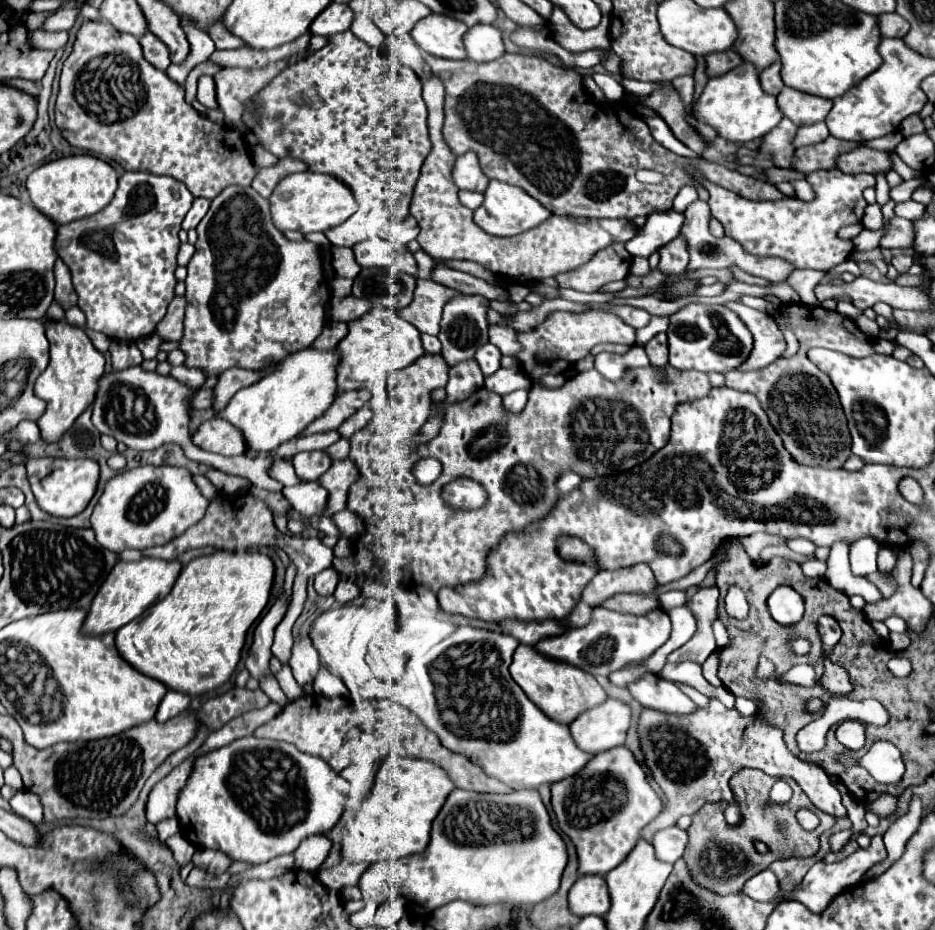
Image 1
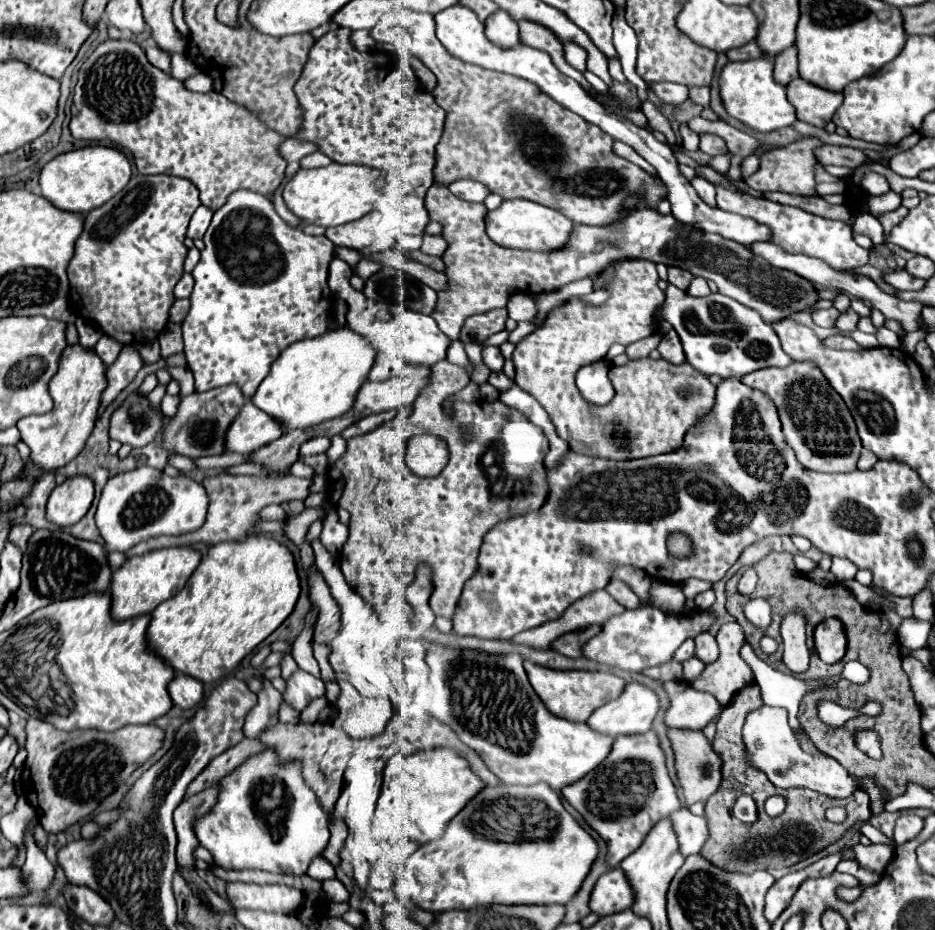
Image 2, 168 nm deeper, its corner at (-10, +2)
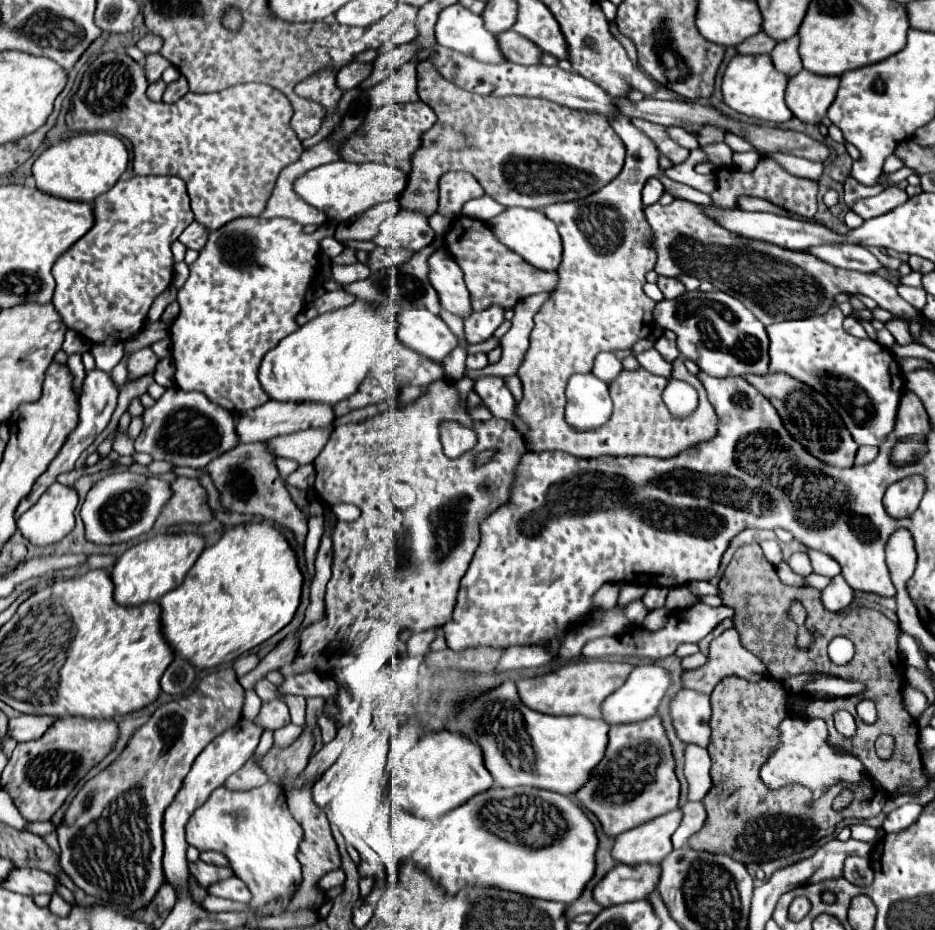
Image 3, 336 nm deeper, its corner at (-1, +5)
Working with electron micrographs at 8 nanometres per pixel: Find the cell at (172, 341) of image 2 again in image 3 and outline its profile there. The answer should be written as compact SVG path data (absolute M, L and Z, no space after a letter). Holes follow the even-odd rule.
M143 348L139 352L133 352L127 360L127 382L131 380L137 380L145 374L151 374L155 370L155 364L157 364L157 356L151 352L151 348Z

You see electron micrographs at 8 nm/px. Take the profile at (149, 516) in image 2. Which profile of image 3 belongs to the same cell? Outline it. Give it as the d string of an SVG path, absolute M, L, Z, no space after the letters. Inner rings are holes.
M111 472L87 492L87 498L79 510L79 516L85 524L85 538L97 546L109 546L129 542L149 532L169 494L171 488L167 488L167 482L157 476Z

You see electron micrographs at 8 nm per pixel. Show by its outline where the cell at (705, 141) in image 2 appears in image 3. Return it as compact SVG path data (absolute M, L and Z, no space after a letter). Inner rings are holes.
M717 144L717 146L705 146L703 150L707 150L711 164L715 164L717 168L721 168L723 164L731 164L731 156L733 152L725 146L725 144Z

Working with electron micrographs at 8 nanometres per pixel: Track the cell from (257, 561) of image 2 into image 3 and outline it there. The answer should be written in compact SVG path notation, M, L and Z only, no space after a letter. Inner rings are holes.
M249 522L231 528L215 546L203 550L195 566L185 576L183 584L161 598L159 604L163 610L163 634L175 654L191 660L191 664L195 664L195 668L199 670L233 662L241 654L269 640L293 620L301 602L301 586L303 574L299 570L297 554L289 546L287 538L273 524Z

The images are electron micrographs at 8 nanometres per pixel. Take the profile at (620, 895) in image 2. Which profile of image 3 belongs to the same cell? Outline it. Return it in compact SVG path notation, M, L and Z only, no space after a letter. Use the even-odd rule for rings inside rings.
M617 864L597 886L595 886L595 900L601 906L623 904L639 898L647 898L659 882L661 868L657 864Z

